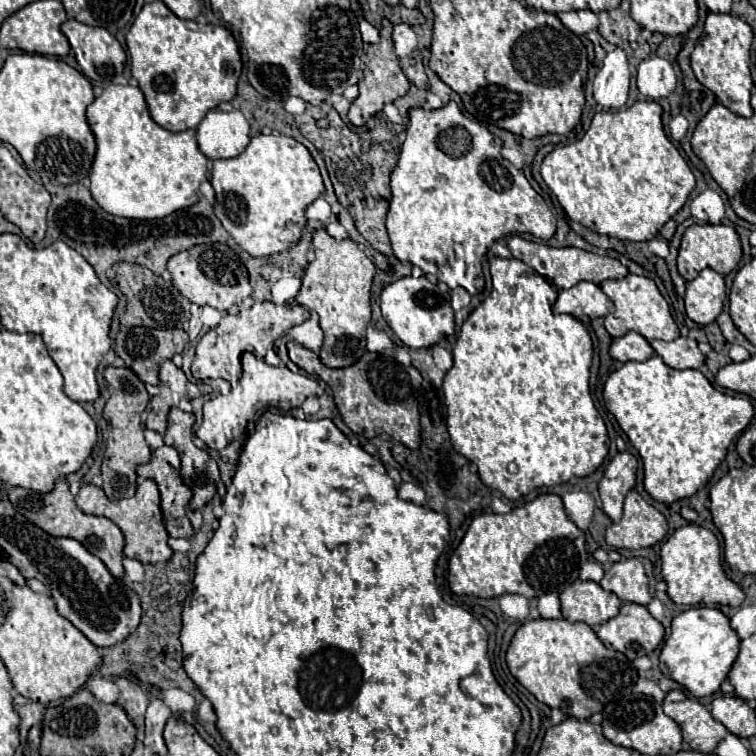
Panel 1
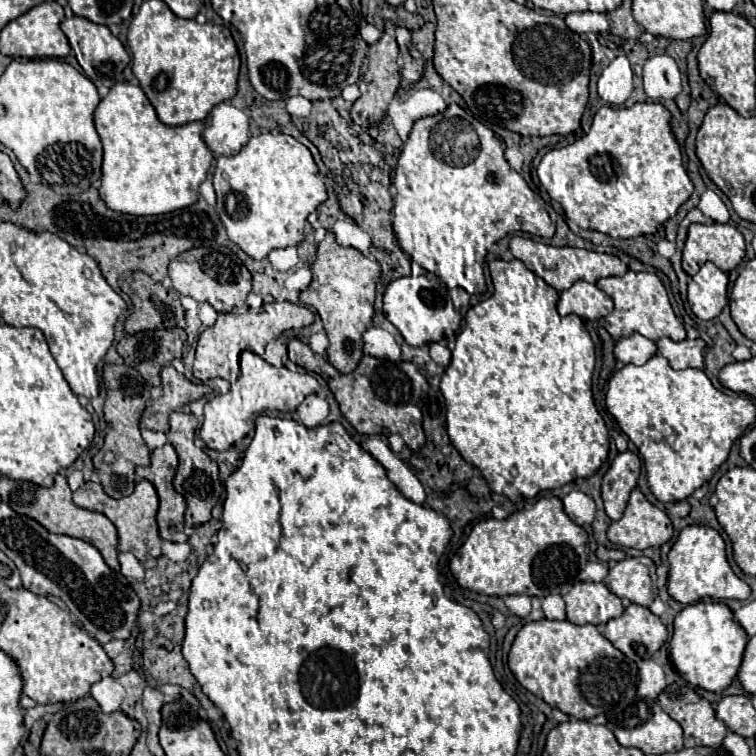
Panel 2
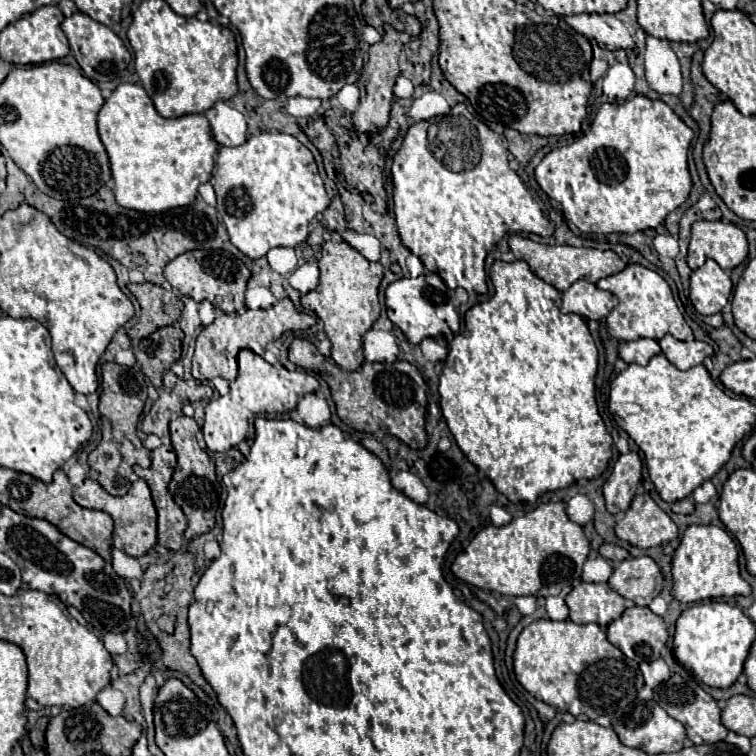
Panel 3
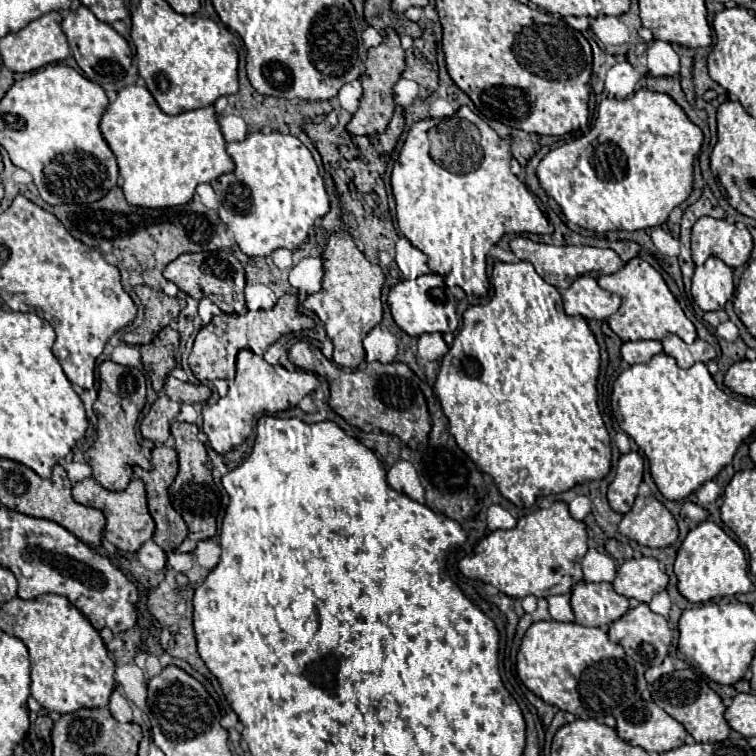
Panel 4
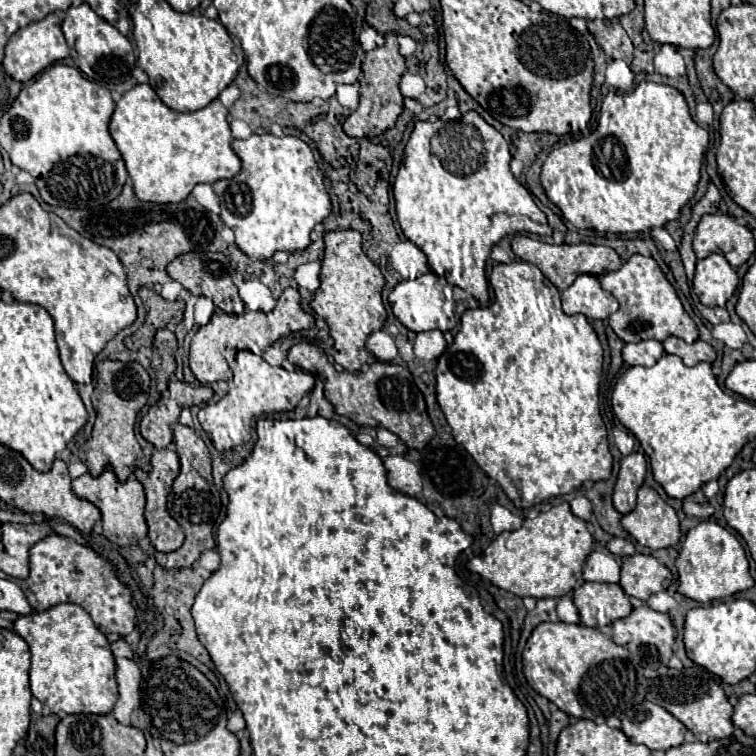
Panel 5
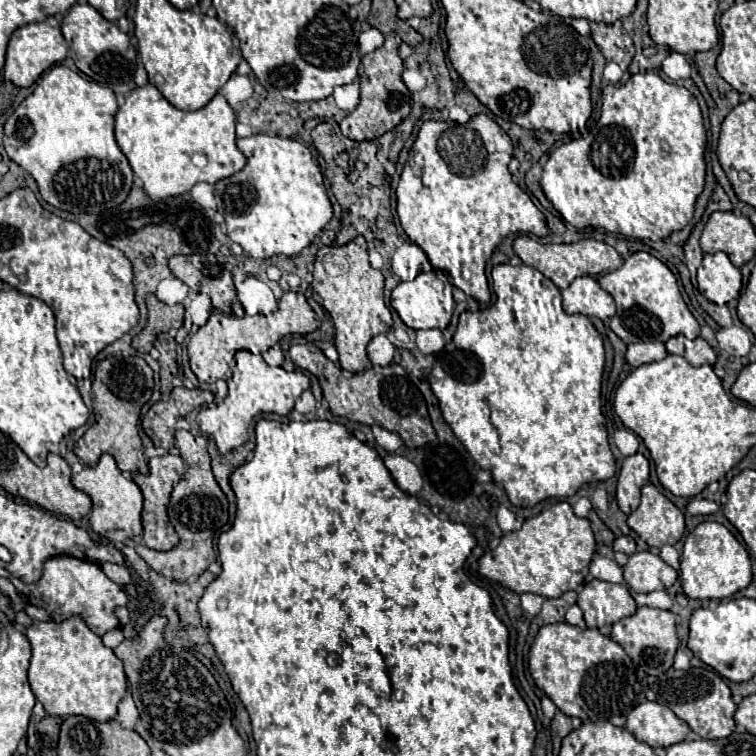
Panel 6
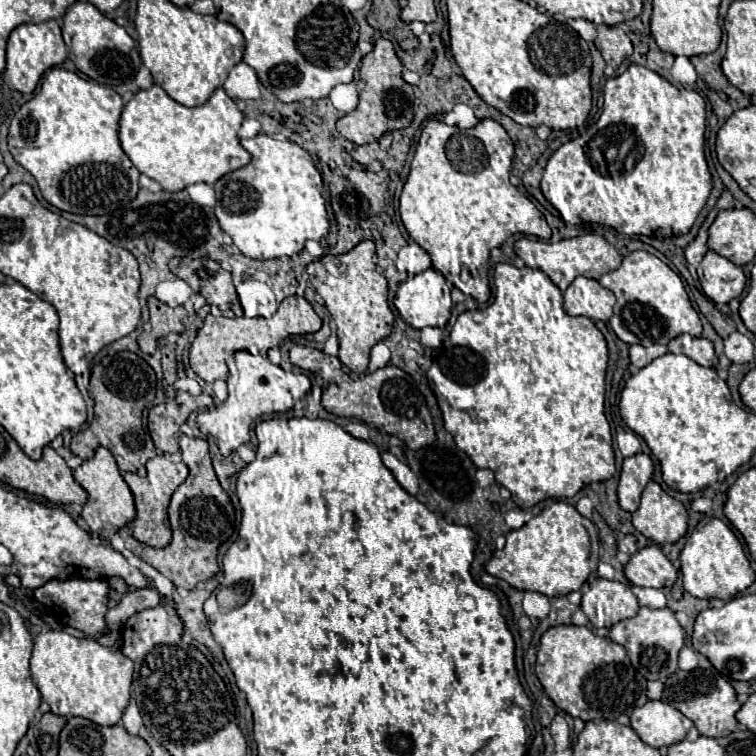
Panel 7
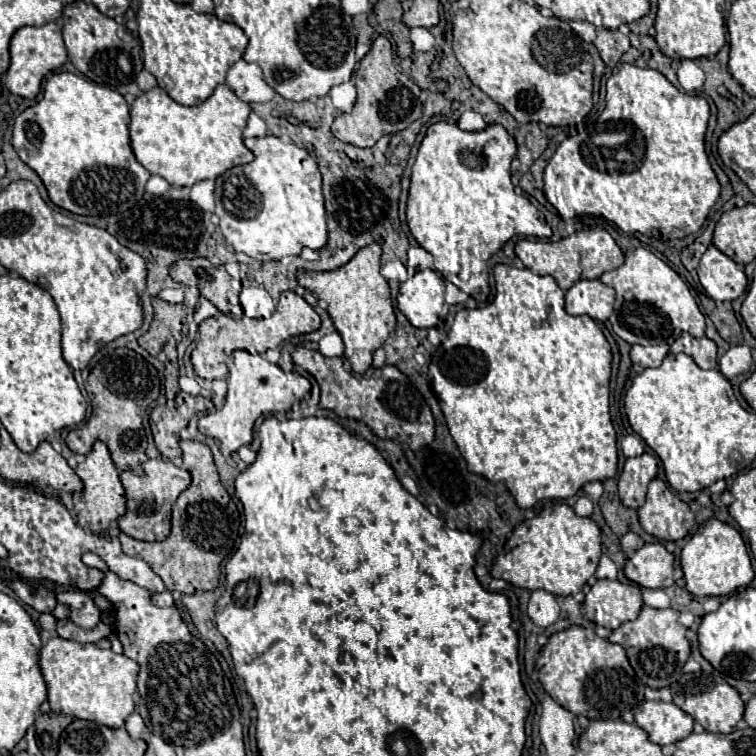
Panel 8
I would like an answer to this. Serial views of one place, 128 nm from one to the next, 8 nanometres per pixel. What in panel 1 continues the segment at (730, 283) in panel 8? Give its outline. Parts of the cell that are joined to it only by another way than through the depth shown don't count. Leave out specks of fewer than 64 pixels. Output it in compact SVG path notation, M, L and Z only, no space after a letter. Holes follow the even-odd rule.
M704 268L694 280L688 282L684 304L686 314L698 324L710 324L724 308L726 286L724 276L712 268Z

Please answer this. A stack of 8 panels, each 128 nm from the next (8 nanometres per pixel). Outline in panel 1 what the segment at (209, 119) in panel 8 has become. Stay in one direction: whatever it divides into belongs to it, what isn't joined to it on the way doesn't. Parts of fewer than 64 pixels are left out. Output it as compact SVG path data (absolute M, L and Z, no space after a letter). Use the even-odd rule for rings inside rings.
M130 84L106 86L102 96L88 106L86 114L96 136L96 160L90 170L90 192L106 212L124 218L154 220L198 202L198 186L206 180L208 158L200 152L194 130L170 132L158 126L148 112L142 90Z

